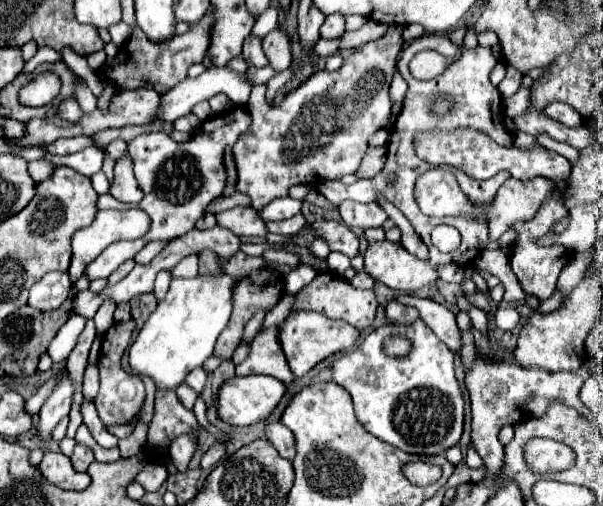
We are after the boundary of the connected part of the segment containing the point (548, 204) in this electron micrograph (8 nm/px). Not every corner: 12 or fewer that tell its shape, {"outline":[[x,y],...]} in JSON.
{"outline":[[558,194],[532,220],[512,224],[509,256],[522,290],[538,300],[554,294],[570,250],[540,246],[568,216]]}

